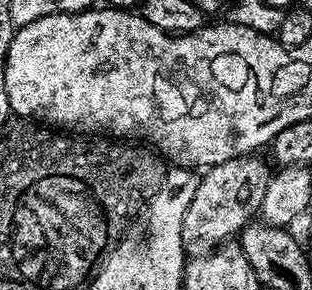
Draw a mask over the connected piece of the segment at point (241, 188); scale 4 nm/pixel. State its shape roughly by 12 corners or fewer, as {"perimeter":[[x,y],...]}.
{"perimeter":[[253,153],[199,176],[182,221],[189,252],[260,215],[270,178]]}

